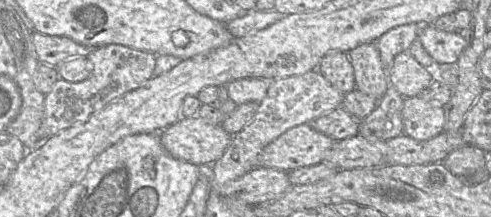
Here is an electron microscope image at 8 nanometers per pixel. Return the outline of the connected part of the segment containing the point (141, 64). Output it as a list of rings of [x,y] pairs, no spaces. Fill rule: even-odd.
[[[112,44],[90,49],[87,59],[91,65],[91,74],[86,80],[71,83],[59,78],[51,92],[45,95],[44,118],[37,131],[37,148],[65,129],[85,122],[113,100],[150,80],[153,77],[156,55]]]

